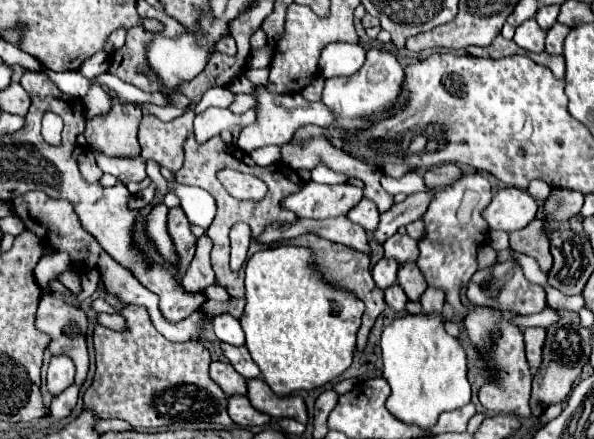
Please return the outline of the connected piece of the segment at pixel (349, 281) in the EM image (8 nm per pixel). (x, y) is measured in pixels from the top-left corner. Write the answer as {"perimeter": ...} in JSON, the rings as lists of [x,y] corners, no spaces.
{"perimeter":[[[305,234],[305,236],[299,236],[295,240],[289,240],[289,244],[295,244],[295,246],[307,246],[315,252],[317,256],[317,262],[321,266],[321,272],[325,274],[327,280],[333,280],[333,284],[341,286],[341,288],[347,288],[351,290],[355,296],[359,296],[367,310],[363,314],[363,324],[361,324],[361,330],[357,334],[357,350],[363,350],[365,348],[365,342],[367,342],[367,336],[369,336],[369,330],[375,322],[375,318],[383,312],[385,308],[385,300],[383,300],[383,290],[379,290],[371,278],[371,272],[369,272],[369,256],[363,254],[363,252],[357,252],[353,248],[347,248],[343,244],[335,244],[335,242],[329,242],[329,240],[323,240],[315,234]]]}

